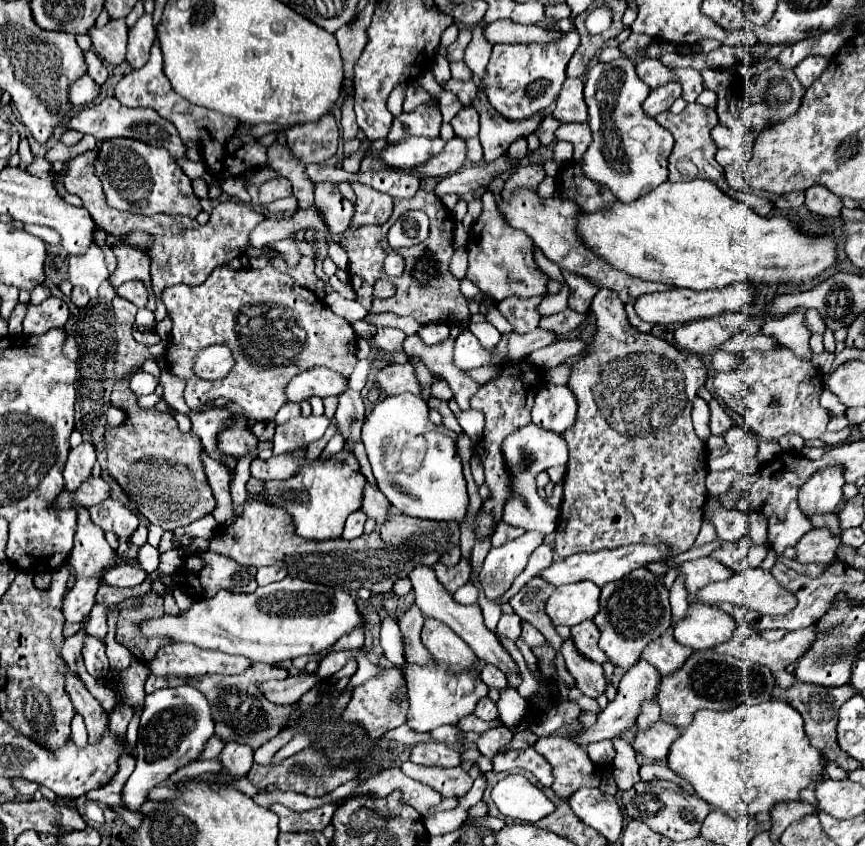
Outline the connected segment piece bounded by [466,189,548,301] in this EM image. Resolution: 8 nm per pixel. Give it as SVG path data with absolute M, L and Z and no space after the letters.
M488 189L484 191L482 203L484 203L482 215L472 225L468 245L466 245L466 249L470 253L466 277L470 281L474 281L482 289L482 293L488 293L496 301L502 301L510 295L518 295L518 297L542 295L546 291L548 275L544 275L538 269L538 265L534 263L532 239L524 231L514 229L508 225L508 221L504 221L504 215L498 213L492 191L488 191Z

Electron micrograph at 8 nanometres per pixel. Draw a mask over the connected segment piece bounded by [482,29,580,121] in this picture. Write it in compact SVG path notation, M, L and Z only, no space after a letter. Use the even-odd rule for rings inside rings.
M576 29L566 33L566 37L554 41L554 43L548 43L548 45L496 43L492 47L492 57L488 63L488 77L482 81L488 91L488 101L502 117L506 117L510 121L522 121L522 119L530 119L538 113L544 113L560 95L564 79L566 79L566 65L578 47L580 47L580 37L578 37ZM536 79L548 79L550 87L540 99L532 101L526 97L526 87Z

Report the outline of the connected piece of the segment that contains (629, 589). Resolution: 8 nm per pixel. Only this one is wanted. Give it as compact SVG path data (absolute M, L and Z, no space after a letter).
M636 569L628 577L608 583L600 595L600 611L594 617L600 629L600 649L614 667L630 669L650 641L660 637L670 625L668 589L648 569Z

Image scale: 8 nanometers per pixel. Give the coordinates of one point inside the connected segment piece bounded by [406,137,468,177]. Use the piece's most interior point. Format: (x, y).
(452, 158)

